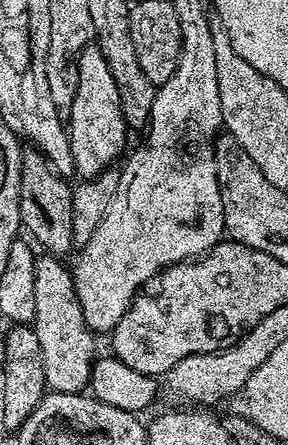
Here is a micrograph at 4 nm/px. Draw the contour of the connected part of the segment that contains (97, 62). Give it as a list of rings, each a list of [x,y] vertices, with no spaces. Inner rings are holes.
[[[94,43],[86,46],[76,62],[79,69],[78,91],[72,100],[66,128],[70,139],[70,151],[74,151],[76,173],[81,178],[91,179],[99,177],[121,160],[130,130],[124,118],[122,103],[118,99],[114,75],[110,75],[110,66],[106,64],[106,58],[100,48]]]

